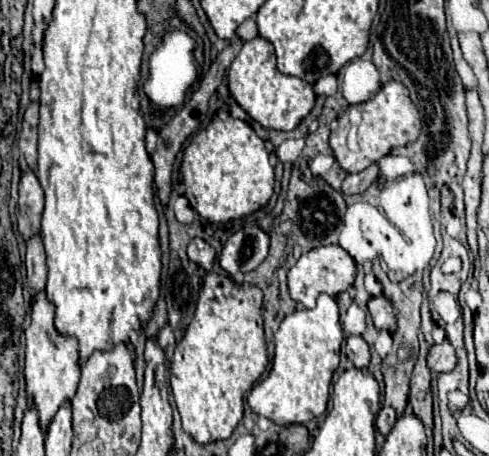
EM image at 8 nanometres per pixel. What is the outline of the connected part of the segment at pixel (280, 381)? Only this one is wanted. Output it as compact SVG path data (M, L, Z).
M321 294L313 310L297 310L283 318L275 332L275 358L265 380L253 386L247 402L253 412L273 420L279 426L305 424L321 416L327 408L329 388L335 368L339 366L339 352L343 344L341 312L335 298Z

